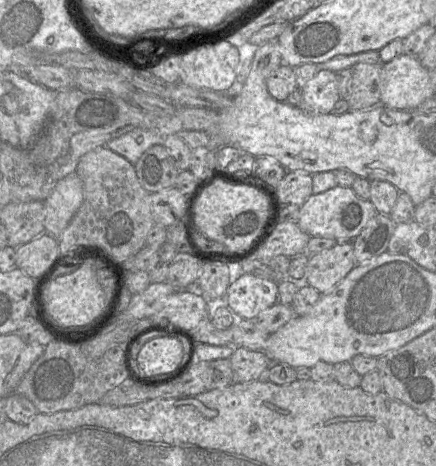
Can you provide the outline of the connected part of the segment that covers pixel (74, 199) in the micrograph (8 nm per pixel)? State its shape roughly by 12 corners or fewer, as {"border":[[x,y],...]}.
{"border":[[64,177],[43,202],[58,239],[83,202],[81,179]]}

